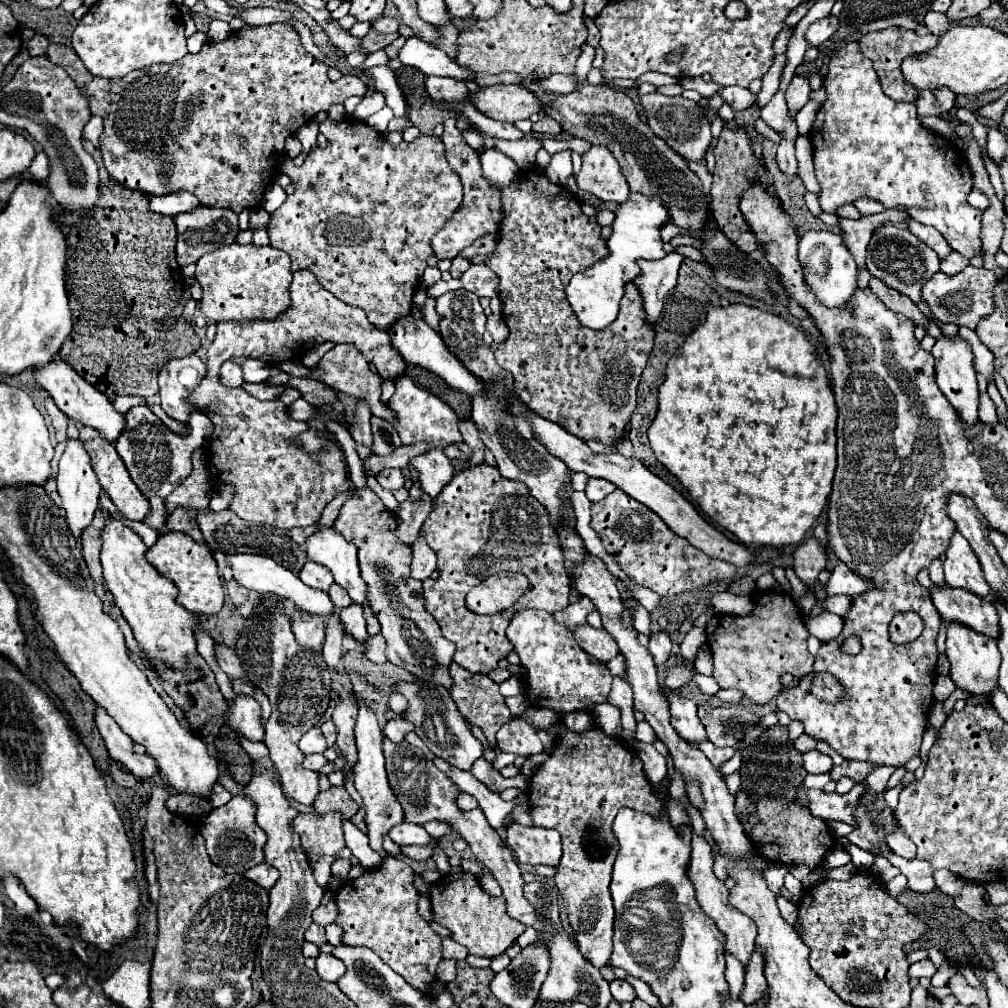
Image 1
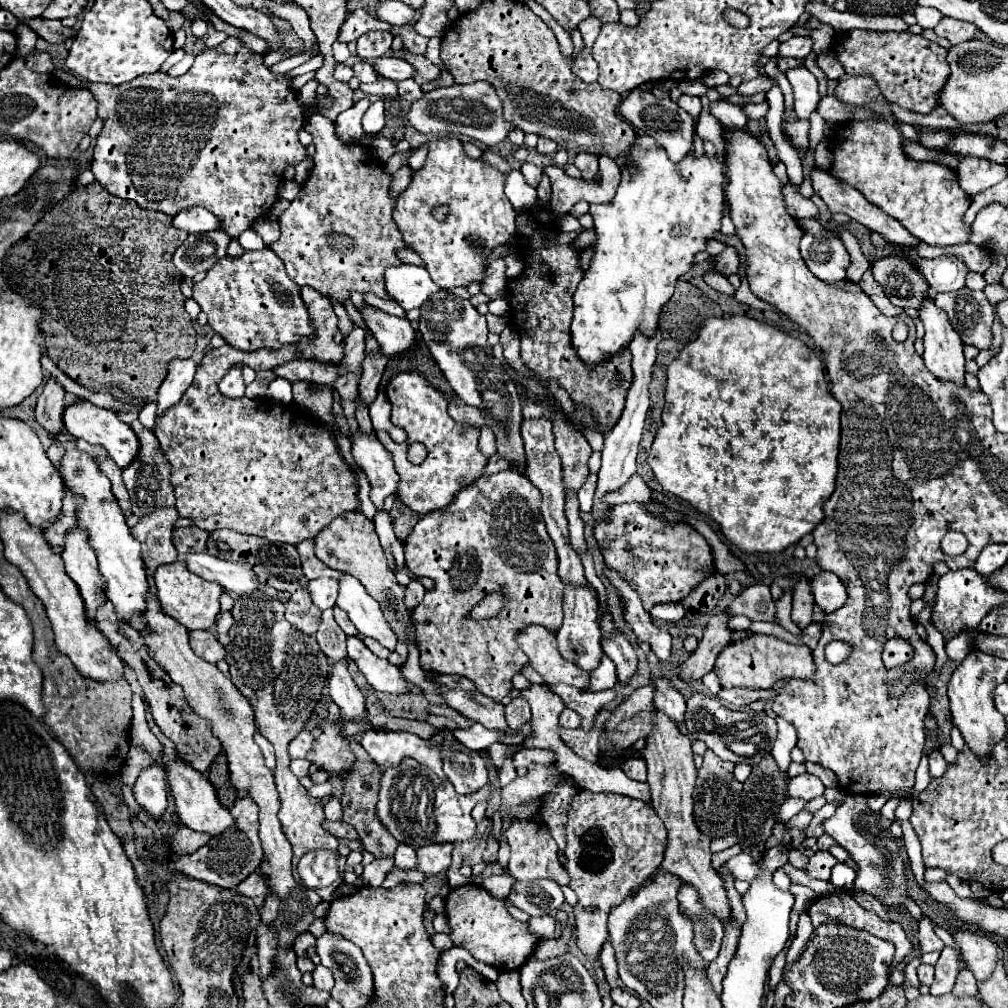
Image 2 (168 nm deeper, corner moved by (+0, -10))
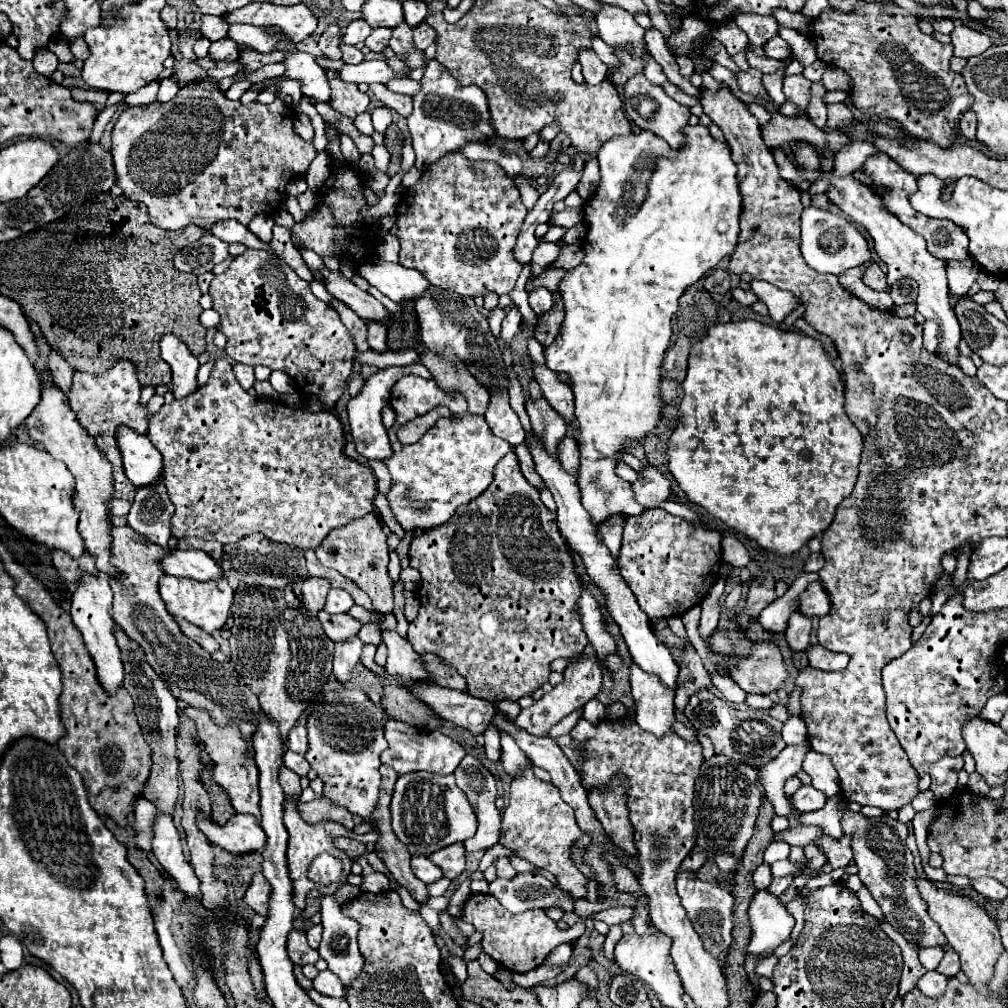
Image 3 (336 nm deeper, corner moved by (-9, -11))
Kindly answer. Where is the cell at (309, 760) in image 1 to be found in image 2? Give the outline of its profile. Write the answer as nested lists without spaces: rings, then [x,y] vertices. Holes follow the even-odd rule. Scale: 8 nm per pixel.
[[[292,759],[292,763],[290,763],[290,769],[292,769],[292,773],[296,775],[296,777],[306,777],[306,775],[310,775],[310,761],[306,761],[306,759]]]

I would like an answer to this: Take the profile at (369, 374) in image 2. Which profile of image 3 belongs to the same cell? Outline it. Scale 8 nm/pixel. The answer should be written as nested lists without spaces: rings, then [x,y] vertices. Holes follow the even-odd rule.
[[[365,320],[367,324],[367,342],[375,352],[387,352],[387,326],[385,324],[371,324],[371,320]]]

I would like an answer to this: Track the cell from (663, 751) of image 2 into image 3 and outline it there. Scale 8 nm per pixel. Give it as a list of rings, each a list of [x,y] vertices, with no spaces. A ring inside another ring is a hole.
[[[637,664],[629,666],[631,696],[637,704],[635,722],[655,736],[663,736],[675,722],[673,692],[659,684],[659,676],[643,672]]]

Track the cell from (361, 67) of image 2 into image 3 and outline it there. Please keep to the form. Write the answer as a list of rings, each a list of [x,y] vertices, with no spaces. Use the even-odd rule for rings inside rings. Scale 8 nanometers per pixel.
[[[339,44],[339,48],[341,48],[341,52],[343,52],[343,62],[347,62],[347,64],[359,64],[361,60],[363,60],[363,54],[361,54],[361,50],[359,48],[355,48],[355,46],[347,46],[347,44]]]

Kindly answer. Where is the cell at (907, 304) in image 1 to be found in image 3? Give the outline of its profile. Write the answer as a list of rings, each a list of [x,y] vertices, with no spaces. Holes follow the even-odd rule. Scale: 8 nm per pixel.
[[[871,264],[869,268],[865,268],[861,280],[863,280],[869,288],[873,288],[873,290],[885,290],[885,286],[887,286],[885,274],[883,274],[883,270],[881,270],[877,264]]]

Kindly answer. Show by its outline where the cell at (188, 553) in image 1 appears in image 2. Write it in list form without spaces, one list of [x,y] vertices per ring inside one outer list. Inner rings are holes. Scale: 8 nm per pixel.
[[[174,561],[168,565],[158,567],[154,573],[154,583],[156,583],[156,595],[162,605],[162,611],[170,617],[174,617],[178,623],[182,623],[186,629],[210,629],[220,613],[220,593],[222,587],[218,583],[202,581],[202,577],[186,571],[184,561]]]

